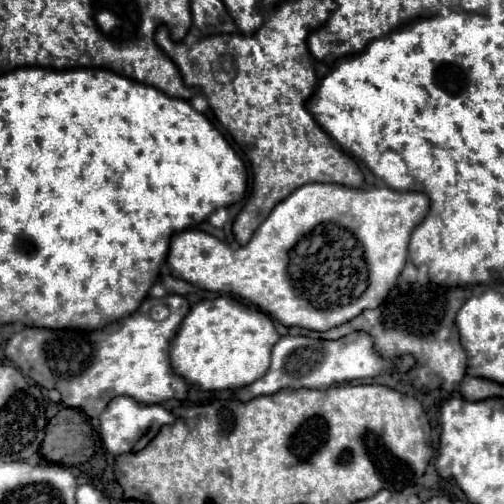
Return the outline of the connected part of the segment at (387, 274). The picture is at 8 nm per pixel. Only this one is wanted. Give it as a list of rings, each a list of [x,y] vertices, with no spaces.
[[[307,183],[301,185],[299,189],[295,189],[289,197],[285,197],[283,201],[279,201],[273,211],[269,213],[269,217],[257,227],[257,231],[253,233],[251,241],[243,247],[231,249],[227,243],[219,241],[217,237],[201,231],[201,229],[187,229],[187,231],[179,231],[179,235],[171,237],[171,247],[169,247],[169,255],[167,255],[167,265],[171,269],[171,275],[183,281],[193,283],[195,287],[207,289],[207,291],[221,291],[221,293],[229,293],[241,299],[251,301],[253,305],[257,305],[261,311],[265,311],[267,315],[271,315],[273,319],[281,321],[285,327],[291,325],[301,325],[305,329],[311,331],[327,331],[331,327],[343,325],[347,321],[351,321],[353,317],[357,317],[361,311],[365,309],[375,309],[379,307],[379,303],[383,303],[383,299],[387,297],[387,293],[395,287],[397,277],[401,275],[405,261],[407,261],[407,247],[409,247],[409,237],[411,231],[425,219],[429,211],[429,199],[423,193],[417,191],[395,191],[389,187],[373,187],[373,189],[353,189],[353,187],[345,187],[345,185],[337,185],[337,183]]]

